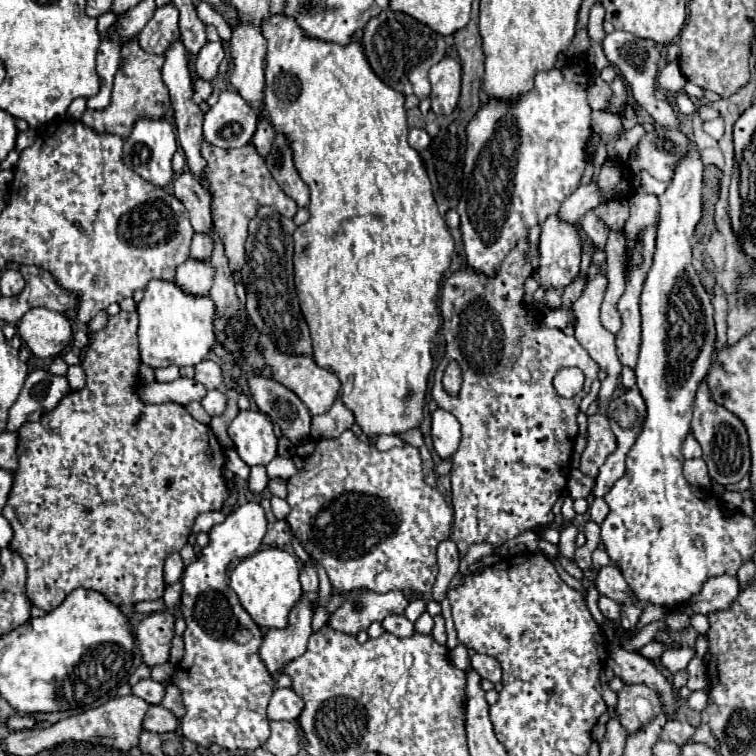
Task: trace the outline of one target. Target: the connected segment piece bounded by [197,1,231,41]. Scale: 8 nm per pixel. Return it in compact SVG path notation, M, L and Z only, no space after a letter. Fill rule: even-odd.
M201 1L201 3L197 5L197 15L199 15L199 19L201 19L205 25L213 25L223 41L229 41L229 39L231 39L231 27L229 27L229 23L225 21L225 17L223 17L211 3Z

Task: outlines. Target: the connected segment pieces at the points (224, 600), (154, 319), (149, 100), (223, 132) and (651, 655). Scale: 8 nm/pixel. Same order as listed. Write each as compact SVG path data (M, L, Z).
M259 503L239 505L221 525L211 529L211 543L203 549L203 555L183 571L181 611L187 623L183 635L185 655L179 664L182 678L173 682L181 691L187 711L181 719L181 731L201 747L219 745L229 751L257 749L271 735L267 705L273 695L273 675L269 675L259 655L263 629L241 607L225 577L227 565L233 559L253 555L261 547L265 531L265 509Z
M153 279L145 289L145 297L137 305L139 311L139 351L141 361L153 369L167 365L197 365L207 357L215 343L213 319L215 303L209 295L189 295L175 281Z
M137 37L125 41L121 45L121 65L115 73L111 105L103 111L87 109L83 113L83 123L87 127L97 129L99 133L115 133L121 139L127 139L129 131L133 129L133 123L137 123L137 115L149 115L149 119L161 119L169 109L169 89L161 79L163 61L165 61L163 55L151 55L141 51Z
M223 91L219 95L219 101L213 107L209 107L209 111L205 113L203 137L211 145L217 145L217 147L223 147L223 149L231 149L231 147L247 145L251 141L255 129L257 129L257 113L241 99L239 93Z
M651 641L651 643L647 643L645 647L641 647L639 649L639 653L645 657L645 659L659 659L661 657L661 653L663 653L663 649L667 649L669 645L667 643L657 643L657 641Z

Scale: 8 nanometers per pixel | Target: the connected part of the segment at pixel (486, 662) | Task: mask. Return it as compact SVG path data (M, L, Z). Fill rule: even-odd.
M475 653L471 657L471 669L477 671L483 679L489 679L491 683L499 683L501 681L501 665L497 663L497 659L493 659L489 655Z

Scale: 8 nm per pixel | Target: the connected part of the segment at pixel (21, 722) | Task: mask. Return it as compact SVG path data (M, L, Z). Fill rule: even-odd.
M15 714L9 717L4 722L4 725L7 728L15 731L22 730L22 729L30 729L37 724L38 724L38 721L35 718L29 715L20 715L20 714Z

